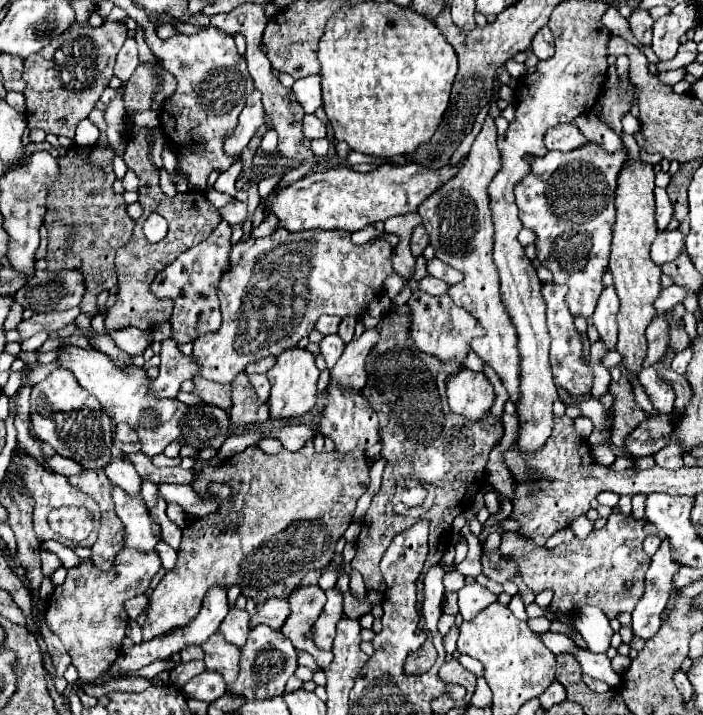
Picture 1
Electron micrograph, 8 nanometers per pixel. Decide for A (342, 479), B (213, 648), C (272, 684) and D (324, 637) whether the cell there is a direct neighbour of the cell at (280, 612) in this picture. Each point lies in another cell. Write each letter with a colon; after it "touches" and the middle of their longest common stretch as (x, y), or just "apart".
A: touches (271, 599)
B: apart
C: touches (267, 625)
D: apart

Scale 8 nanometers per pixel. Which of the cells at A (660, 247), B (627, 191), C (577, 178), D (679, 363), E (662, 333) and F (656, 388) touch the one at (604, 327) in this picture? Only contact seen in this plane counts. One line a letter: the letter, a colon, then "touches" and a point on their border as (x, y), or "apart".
A: apart
B: touches (616, 315)
C: touches (596, 301)
D: apart
E: apart
F: apart

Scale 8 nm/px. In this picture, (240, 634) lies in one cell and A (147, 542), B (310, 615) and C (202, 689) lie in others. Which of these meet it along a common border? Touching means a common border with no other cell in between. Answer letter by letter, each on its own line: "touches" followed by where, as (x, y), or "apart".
A: apart
B: apart
C: apart

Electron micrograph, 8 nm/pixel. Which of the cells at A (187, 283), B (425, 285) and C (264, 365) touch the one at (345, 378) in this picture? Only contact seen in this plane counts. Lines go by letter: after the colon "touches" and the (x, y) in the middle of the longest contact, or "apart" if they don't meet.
A: apart
B: apart
C: apart

